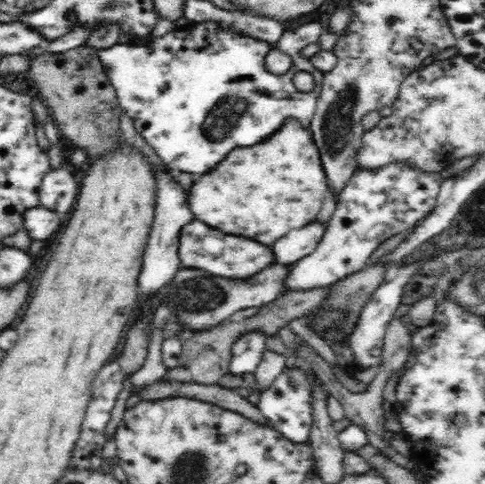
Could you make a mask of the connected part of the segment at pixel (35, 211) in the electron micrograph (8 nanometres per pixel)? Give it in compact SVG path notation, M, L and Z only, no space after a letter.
M38 205L26 210L25 221L22 224L23 230L36 240L46 240L61 228L62 216L45 206Z

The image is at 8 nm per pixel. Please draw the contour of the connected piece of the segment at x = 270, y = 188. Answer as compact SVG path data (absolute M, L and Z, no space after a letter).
M287 121L281 128L268 142L232 150L218 164L218 170L204 174L192 186L188 204L198 220L226 234L246 236L270 246L286 232L316 218L326 196L326 174L322 174L318 148L300 121Z

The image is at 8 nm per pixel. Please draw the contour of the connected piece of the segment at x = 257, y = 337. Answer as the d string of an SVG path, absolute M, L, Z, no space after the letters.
M260 331L242 333L231 346L229 371L234 375L253 373L266 350L267 335Z

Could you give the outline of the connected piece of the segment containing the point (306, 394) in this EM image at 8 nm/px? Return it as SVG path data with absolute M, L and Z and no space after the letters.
M287 365L269 389L260 391L260 402L257 407L269 420L269 424L292 442L301 443L309 440L309 428L313 419L311 381L302 368Z

